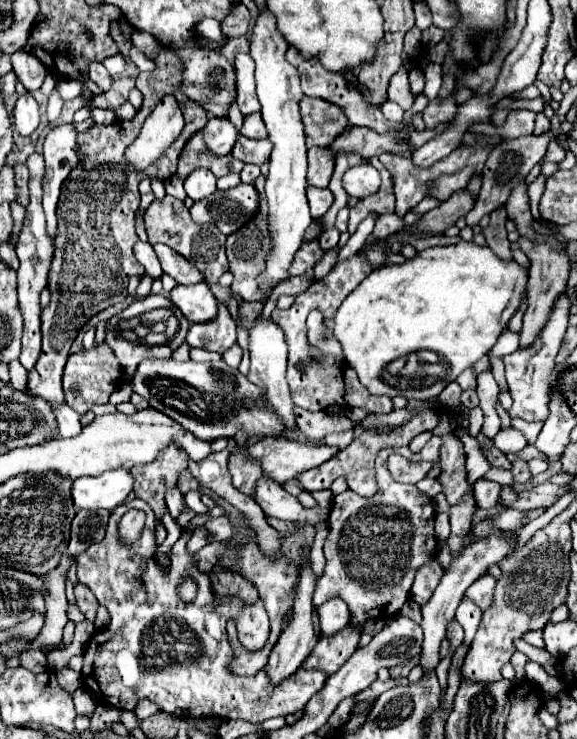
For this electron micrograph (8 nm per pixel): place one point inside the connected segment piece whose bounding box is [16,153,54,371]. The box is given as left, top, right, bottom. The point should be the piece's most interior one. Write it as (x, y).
(34, 249)

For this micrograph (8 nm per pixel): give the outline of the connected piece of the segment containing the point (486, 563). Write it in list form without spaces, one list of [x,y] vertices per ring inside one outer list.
[[[512,531],[508,537],[498,537],[498,535],[490,535],[486,539],[480,539],[472,545],[468,545],[460,559],[458,561],[452,561],[450,567],[446,569],[440,585],[436,587],[432,599],[422,605],[422,629],[424,629],[424,643],[422,643],[422,655],[420,655],[420,665],[424,669],[424,675],[436,671],[438,663],[440,663],[440,643],[446,639],[446,627],[448,623],[454,619],[454,613],[456,613],[456,607],[460,605],[466,589],[478,579],[482,577],[490,565],[496,565],[500,563],[506,555],[510,555],[514,551],[514,545],[516,545],[516,537],[512,537]]]

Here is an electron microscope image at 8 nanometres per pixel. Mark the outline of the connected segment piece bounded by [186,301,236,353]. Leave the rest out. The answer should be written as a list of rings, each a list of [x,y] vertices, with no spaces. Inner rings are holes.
[[[218,301],[218,315],[212,323],[192,323],[186,335],[190,347],[200,347],[208,351],[224,353],[236,343],[236,323],[228,307]]]

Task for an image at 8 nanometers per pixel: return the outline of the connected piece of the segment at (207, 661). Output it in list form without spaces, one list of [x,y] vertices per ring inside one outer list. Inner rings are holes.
[[[132,499],[110,513],[106,537],[76,557],[78,581],[90,587],[100,605],[110,613],[108,627],[96,631],[86,647],[82,667],[84,685],[100,701],[116,709],[132,711],[136,703],[146,697],[156,703],[160,711],[180,719],[216,715],[222,719],[262,723],[270,717],[304,709],[310,697],[324,687],[326,673],[300,669],[282,683],[272,683],[266,667],[250,677],[232,675],[232,671],[228,671],[228,663],[232,663],[232,645],[226,637],[226,621],[232,611],[236,613],[236,605],[242,605],[242,601],[230,597],[226,603],[216,605],[216,595],[212,595],[212,587],[208,587],[208,573],[198,569],[196,557],[186,547],[192,537],[190,525],[184,527],[182,537],[170,549],[170,565],[162,567],[156,557],[158,545],[154,527],[156,519],[150,505]],[[132,507],[146,513],[146,525],[140,541],[132,547],[124,547],[118,539],[116,525]],[[184,575],[192,575],[198,581],[198,595],[192,603],[184,603],[176,595],[176,585]]]

